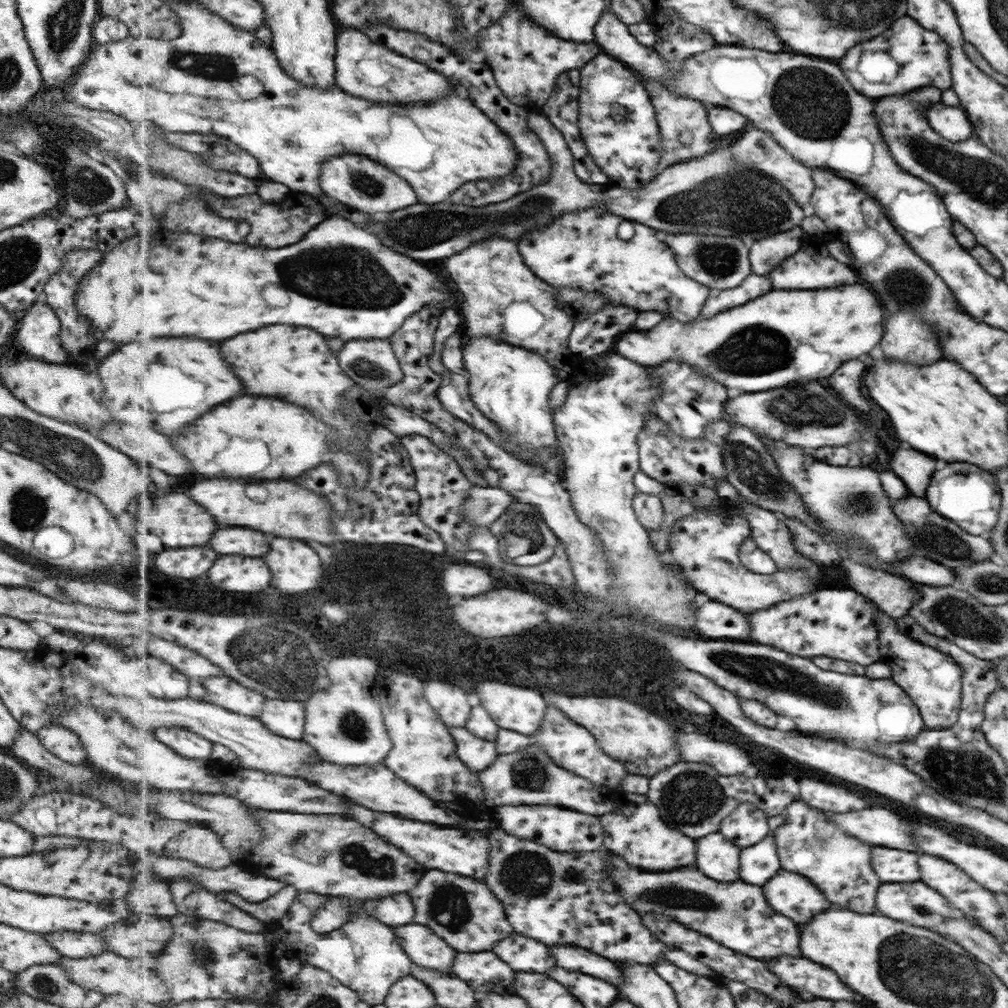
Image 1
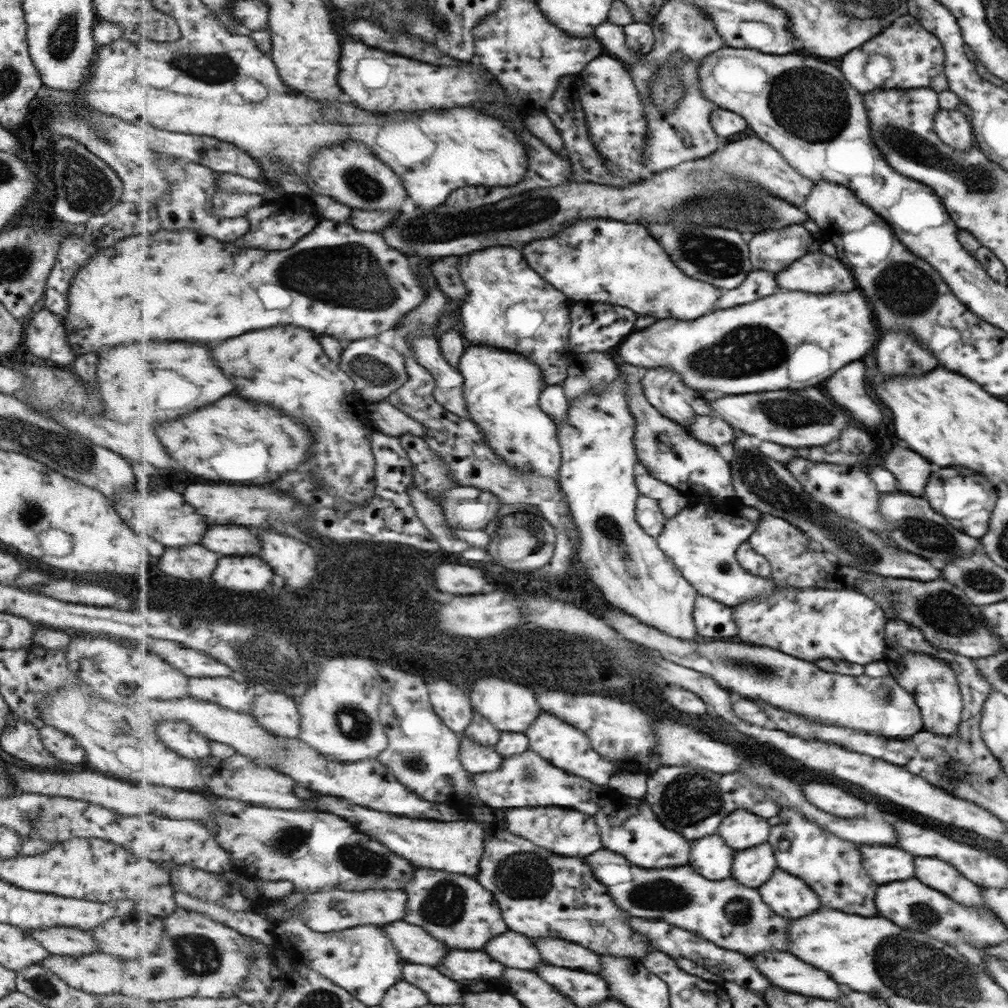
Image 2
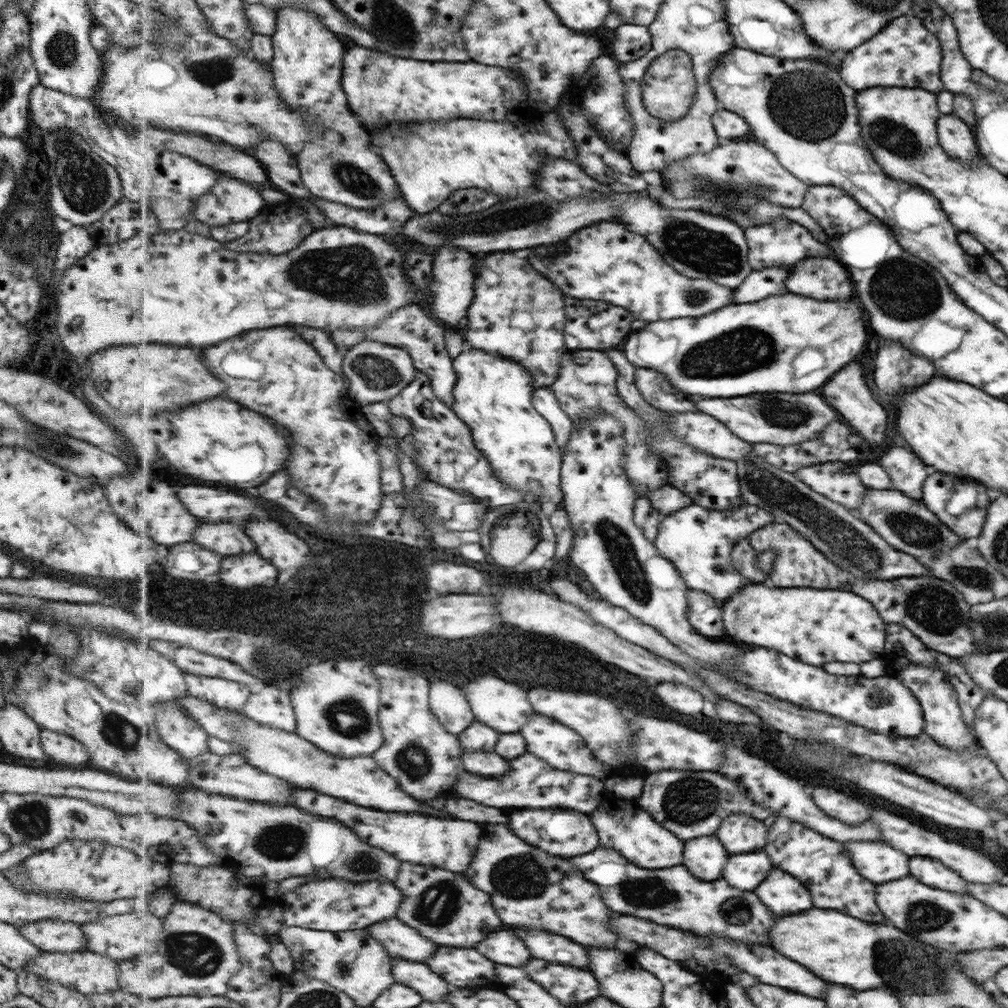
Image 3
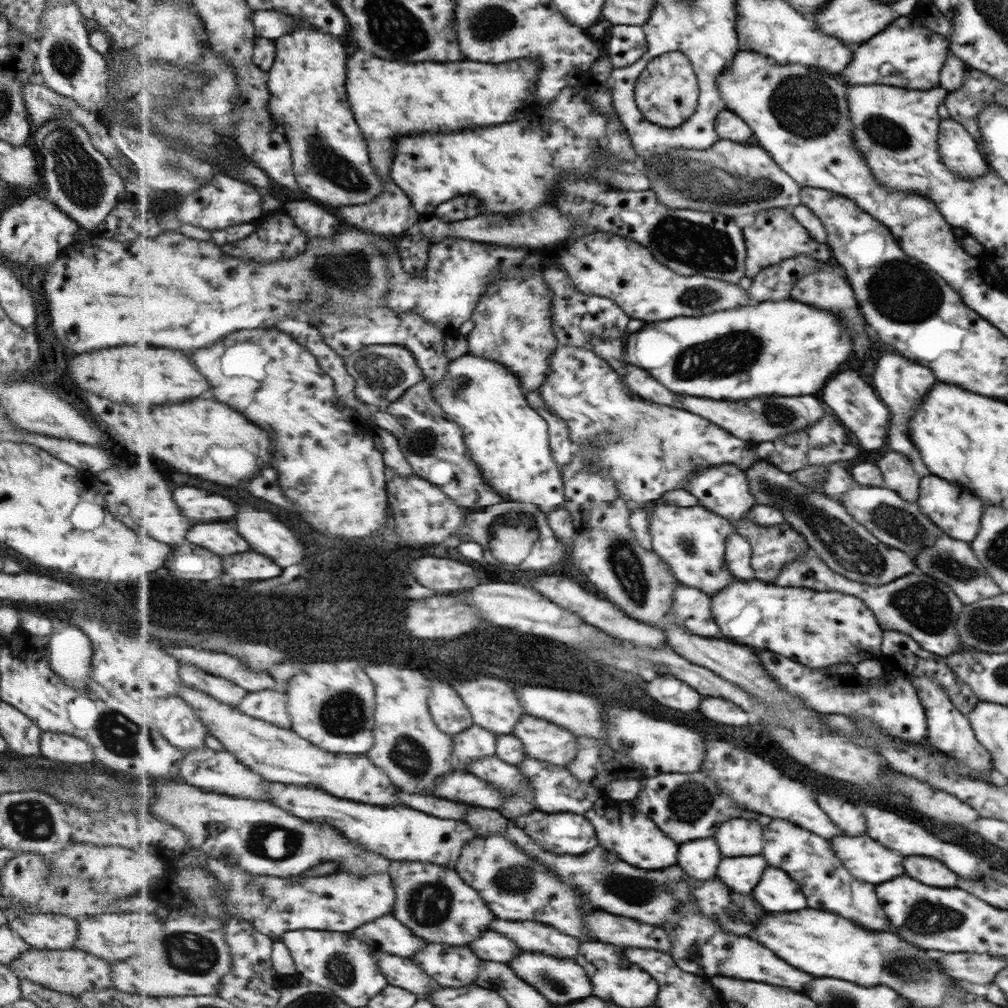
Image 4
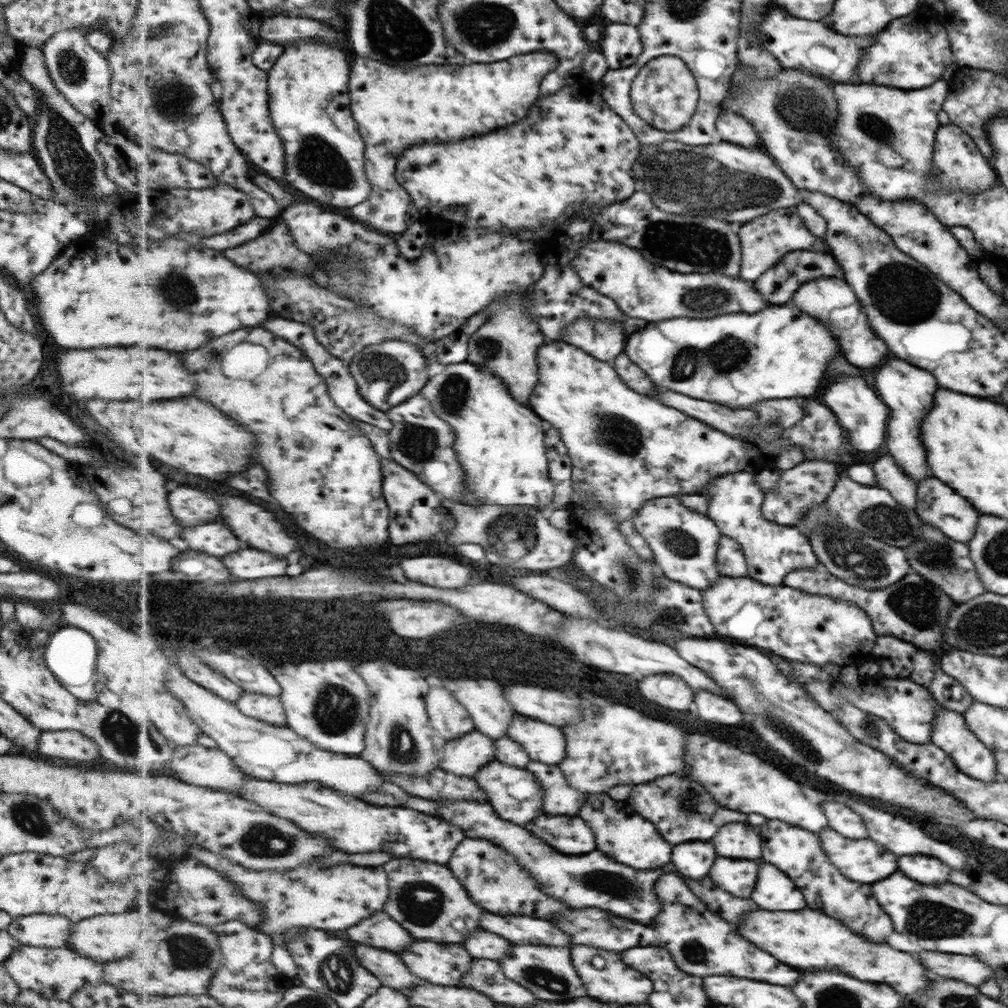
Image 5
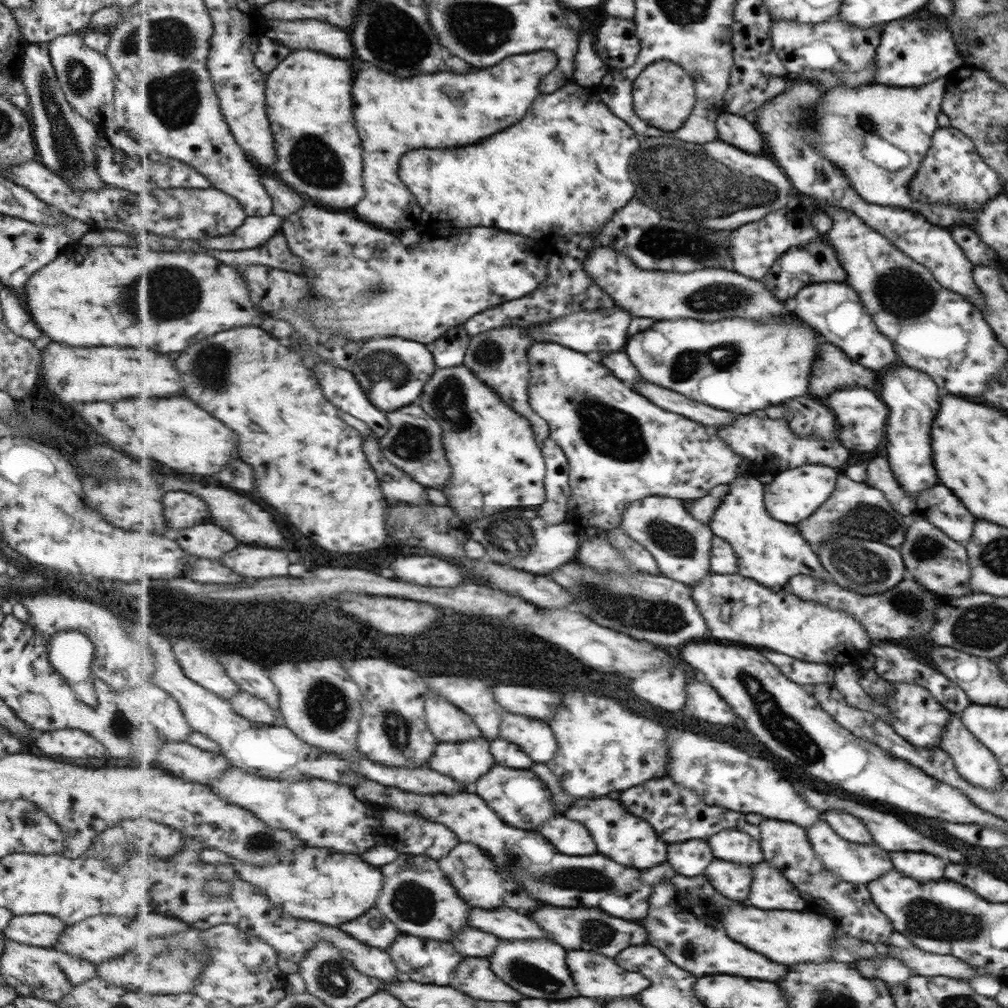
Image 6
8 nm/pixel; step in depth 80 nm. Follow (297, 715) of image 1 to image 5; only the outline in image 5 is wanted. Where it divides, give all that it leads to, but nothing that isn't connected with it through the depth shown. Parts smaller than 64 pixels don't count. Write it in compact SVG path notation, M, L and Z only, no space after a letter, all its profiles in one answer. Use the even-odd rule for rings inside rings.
M245 693L235 703L245 716L267 721L274 725L286 725L287 715L283 699L271 697L269 694Z

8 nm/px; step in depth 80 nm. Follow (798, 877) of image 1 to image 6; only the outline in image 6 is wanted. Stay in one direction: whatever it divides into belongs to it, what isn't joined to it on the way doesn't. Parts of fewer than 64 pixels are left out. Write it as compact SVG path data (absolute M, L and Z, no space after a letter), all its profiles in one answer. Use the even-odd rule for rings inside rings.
M767 862L755 866L755 884L751 886L751 904L763 910L803 910L805 902L795 884L791 884L785 876L781 876L781 870L771 868Z

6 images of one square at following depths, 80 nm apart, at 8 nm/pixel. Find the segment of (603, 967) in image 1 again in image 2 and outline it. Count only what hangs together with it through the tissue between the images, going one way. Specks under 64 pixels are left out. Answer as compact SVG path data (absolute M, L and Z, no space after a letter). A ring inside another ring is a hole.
M535 939L539 952L550 965L559 965L565 968L581 968L583 972L601 972L599 954L580 944L560 939Z

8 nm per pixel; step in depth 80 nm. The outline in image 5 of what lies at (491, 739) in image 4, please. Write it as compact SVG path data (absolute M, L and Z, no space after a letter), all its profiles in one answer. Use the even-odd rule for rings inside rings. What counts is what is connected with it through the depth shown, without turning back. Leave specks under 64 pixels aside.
M475 729L473 732L448 741L444 755L440 762L440 768L447 772L473 778L484 766L496 760L496 740Z

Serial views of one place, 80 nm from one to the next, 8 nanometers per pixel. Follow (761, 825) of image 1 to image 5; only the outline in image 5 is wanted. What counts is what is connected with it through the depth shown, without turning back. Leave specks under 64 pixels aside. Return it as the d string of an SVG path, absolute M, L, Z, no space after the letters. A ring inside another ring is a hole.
M743 822L726 824L713 840L719 856L739 860L762 860L763 843L759 827Z

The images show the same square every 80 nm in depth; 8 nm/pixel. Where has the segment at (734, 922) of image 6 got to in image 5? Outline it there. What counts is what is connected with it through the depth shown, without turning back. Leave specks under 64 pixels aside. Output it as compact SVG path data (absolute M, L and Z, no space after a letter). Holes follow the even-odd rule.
M749 912L739 924L739 934L759 948L771 952L779 962L803 968L803 970L841 971L857 980L890 985L899 995L924 993L931 976L919 964L916 957L889 947L886 942L871 942L849 932L839 920L829 918L823 912Z

